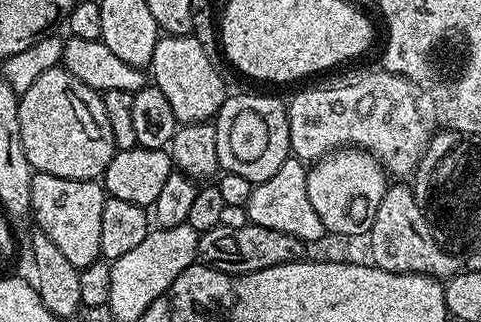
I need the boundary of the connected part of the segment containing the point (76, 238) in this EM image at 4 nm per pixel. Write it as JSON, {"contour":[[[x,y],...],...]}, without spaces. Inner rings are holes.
{"contour":[[[38,172],[31,175],[31,214],[34,225],[61,250],[70,264],[78,268],[100,261],[101,208],[108,195],[98,181],[65,180]]]}

